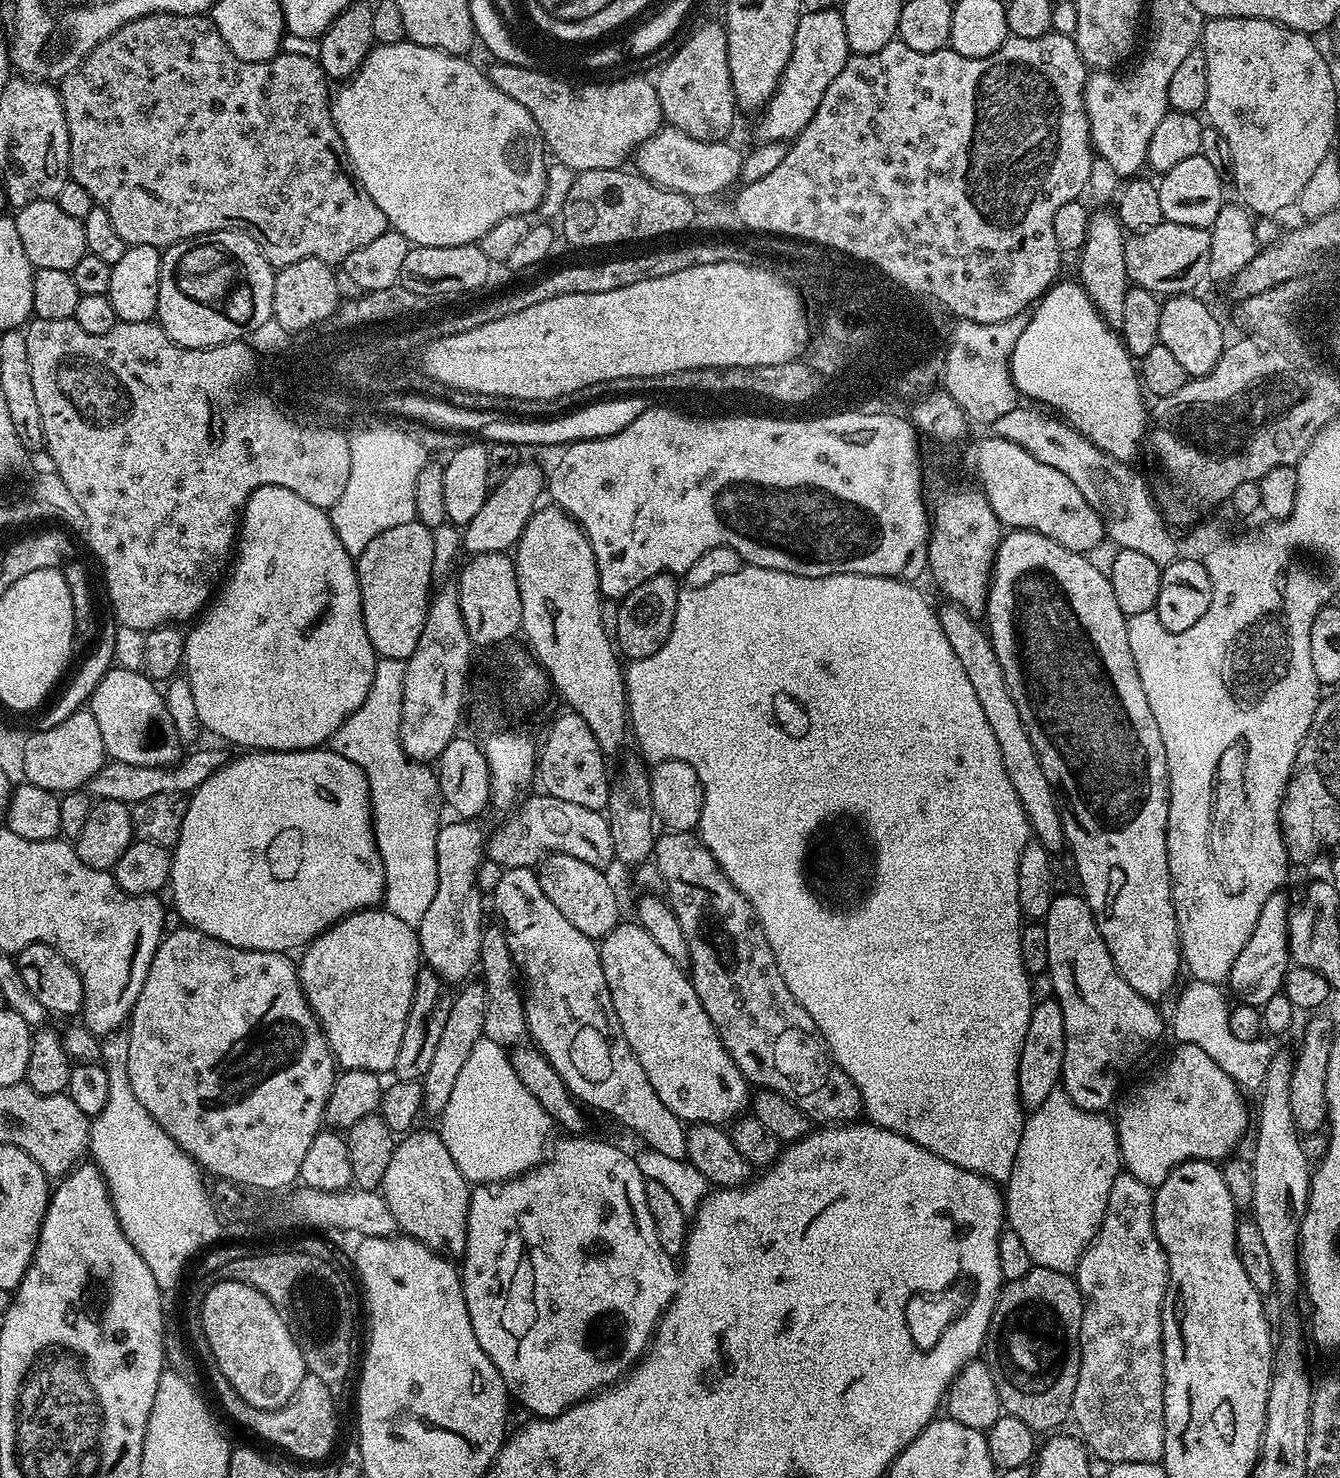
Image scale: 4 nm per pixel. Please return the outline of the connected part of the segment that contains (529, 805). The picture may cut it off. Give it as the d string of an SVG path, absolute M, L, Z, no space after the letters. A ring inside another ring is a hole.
M545 792L537 793L523 799L515 809L516 817L508 819L493 834L491 832L486 842L486 854L490 860L504 869L533 869L545 857L556 852L581 858L582 862L601 870L613 864L613 835L610 834L607 817L601 811L554 798Z

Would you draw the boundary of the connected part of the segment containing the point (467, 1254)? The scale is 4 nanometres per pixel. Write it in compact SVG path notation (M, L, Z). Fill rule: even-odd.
M568 1136L555 1144L556 1141L551 1145L550 1155L544 1163L528 1169L523 1176L505 1180L497 1188L476 1186L471 1189L466 1246L462 1257L464 1301L470 1314L470 1326L474 1326L474 1338L478 1338L478 1346L486 1350L498 1374L502 1374L509 1397L515 1403L517 1400L522 1407L529 1408L531 1415L536 1418L562 1414L579 1400L595 1396L631 1372L647 1353L656 1334L656 1325L680 1290L678 1264L673 1256L662 1250L662 1242L658 1242L658 1230L654 1230L654 1218L650 1218L650 1206L646 1206L646 1179L639 1172L635 1155L627 1156L622 1149L604 1140L587 1140L584 1136Z

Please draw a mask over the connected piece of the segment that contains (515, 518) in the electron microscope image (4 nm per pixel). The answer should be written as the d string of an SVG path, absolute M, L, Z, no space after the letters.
M521 462L518 466L514 466L514 470L510 470L507 478L491 487L488 501L482 506L482 510L478 510L478 514L474 514L474 518L470 518L470 522L463 525L463 551L477 556L515 549L526 522L541 503L540 495L543 497L545 492L545 469L542 470L538 465L528 464L528 462Z

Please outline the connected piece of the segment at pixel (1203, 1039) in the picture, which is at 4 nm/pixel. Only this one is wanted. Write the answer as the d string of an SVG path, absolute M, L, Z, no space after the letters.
M1189 979L1187 983L1184 989L1179 989L1180 997L1176 1000L1172 1020L1170 1016L1170 1032L1177 1036L1180 1044L1193 1044L1198 1046L1198 1050L1206 1050L1206 1054L1210 1054L1210 1058L1233 1079L1239 1089L1248 1094L1259 1093L1264 1087L1266 1070L1270 1070L1274 1048L1271 1048L1267 1044L1269 1041L1264 1038L1250 1042L1241 1042L1240 1039L1234 1038L1228 1013L1230 1000L1220 984L1194 979Z

